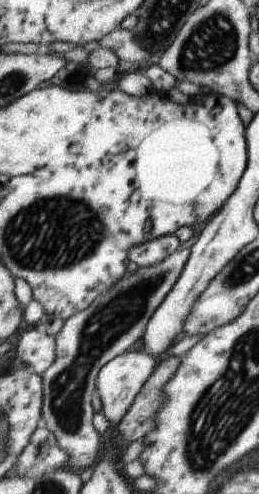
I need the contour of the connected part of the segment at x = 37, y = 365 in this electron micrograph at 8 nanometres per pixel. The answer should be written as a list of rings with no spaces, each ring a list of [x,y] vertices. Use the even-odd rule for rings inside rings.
[[[33,327],[32,330],[24,332],[18,340],[16,356],[30,370],[43,376],[56,361],[56,337]]]

